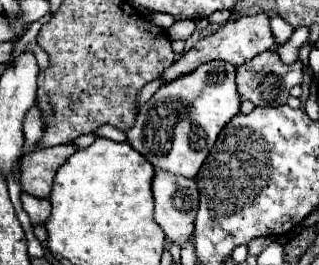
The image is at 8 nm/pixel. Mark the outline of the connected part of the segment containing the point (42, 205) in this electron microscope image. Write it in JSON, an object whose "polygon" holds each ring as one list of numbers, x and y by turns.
{"polygon":[[26,192,20,194,20,200,22,200,22,208,24,212,28,214,30,222,34,224,42,224,48,216,50,216,50,202,44,200,44,198,34,198]]}

